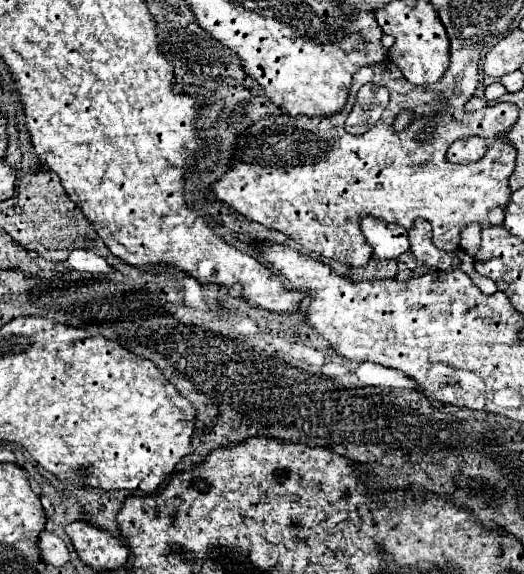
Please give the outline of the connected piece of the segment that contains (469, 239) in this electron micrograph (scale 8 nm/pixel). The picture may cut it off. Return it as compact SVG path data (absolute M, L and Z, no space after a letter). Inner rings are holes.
M468 224L464 230L462 230L462 234L460 234L460 238L462 238L462 242L460 242L460 246L474 258L478 252L478 246L480 246L480 224Z

